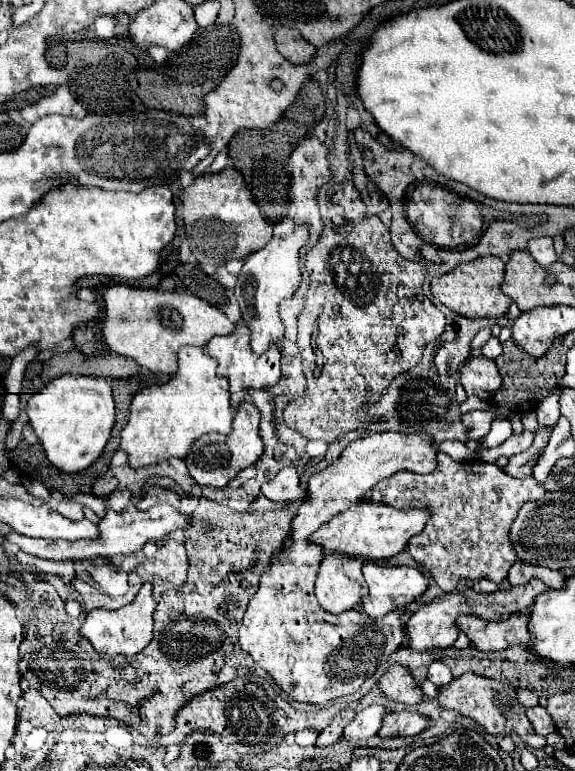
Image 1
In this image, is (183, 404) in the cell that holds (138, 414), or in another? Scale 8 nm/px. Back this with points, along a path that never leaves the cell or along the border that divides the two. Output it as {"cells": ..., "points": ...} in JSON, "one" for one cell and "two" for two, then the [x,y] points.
{"cells":"one","points":[[156,409],[174,401]]}

